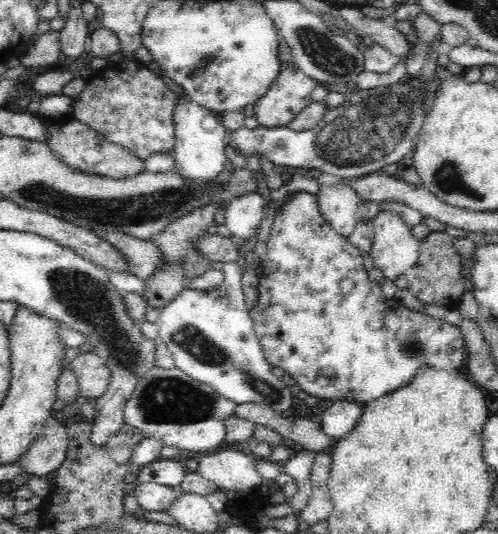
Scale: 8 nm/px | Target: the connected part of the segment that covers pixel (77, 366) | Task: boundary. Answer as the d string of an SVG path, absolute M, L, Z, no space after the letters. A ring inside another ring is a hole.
M92 351L79 353L71 361L71 367L77 378L79 396L100 398L111 383L111 372L104 359Z

